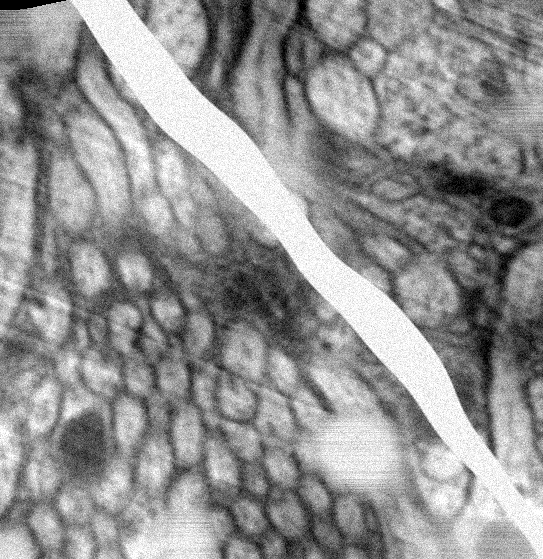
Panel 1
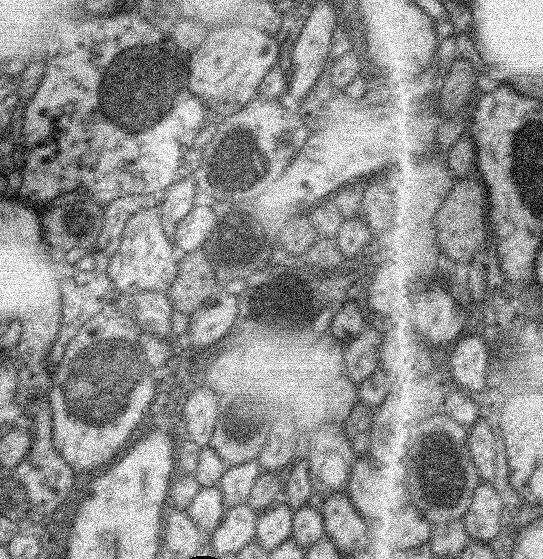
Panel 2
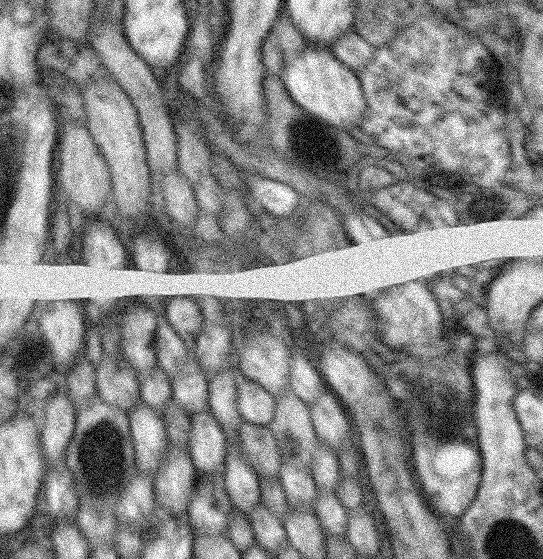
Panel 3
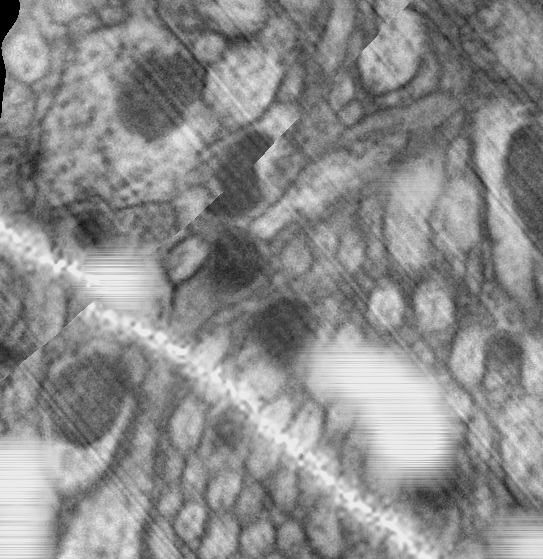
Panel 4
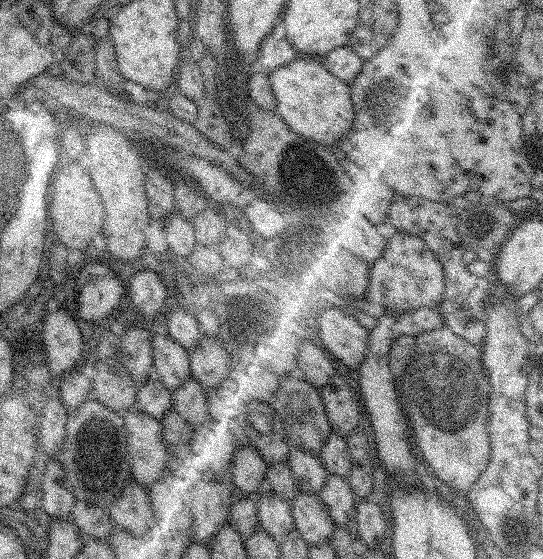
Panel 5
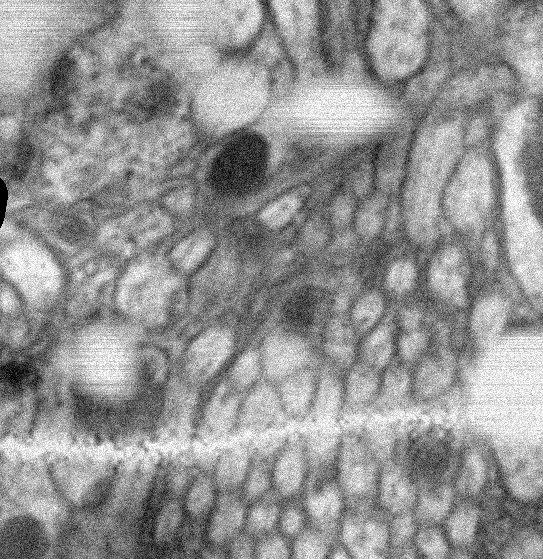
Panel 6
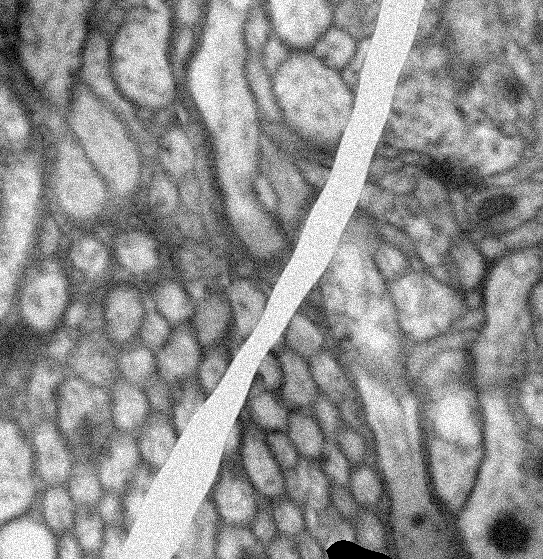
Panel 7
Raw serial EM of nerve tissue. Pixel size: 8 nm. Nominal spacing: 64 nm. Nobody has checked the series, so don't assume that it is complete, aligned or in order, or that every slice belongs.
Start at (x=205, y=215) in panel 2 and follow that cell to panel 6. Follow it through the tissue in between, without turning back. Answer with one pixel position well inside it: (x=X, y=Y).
(x=189, y=255)

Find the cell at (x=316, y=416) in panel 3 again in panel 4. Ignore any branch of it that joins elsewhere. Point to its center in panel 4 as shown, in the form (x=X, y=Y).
(x=185, y=425)

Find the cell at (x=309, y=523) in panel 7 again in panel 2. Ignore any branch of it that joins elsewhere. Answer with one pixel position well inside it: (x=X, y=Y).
(x=237, y=525)

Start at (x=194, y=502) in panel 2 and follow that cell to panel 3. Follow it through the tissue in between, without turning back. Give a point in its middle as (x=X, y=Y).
(x=333, y=516)

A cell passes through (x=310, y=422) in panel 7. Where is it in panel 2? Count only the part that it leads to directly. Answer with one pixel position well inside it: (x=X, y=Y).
(x=236, y=482)

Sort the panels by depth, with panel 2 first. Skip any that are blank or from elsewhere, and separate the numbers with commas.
2, 4, 5, 6, 3, 1, 7

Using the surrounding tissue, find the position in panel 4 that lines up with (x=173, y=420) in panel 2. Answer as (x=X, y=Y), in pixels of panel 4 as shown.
(x=157, y=437)

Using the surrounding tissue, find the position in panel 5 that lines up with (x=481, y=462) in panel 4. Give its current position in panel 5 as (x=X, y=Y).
(x=51, y=457)

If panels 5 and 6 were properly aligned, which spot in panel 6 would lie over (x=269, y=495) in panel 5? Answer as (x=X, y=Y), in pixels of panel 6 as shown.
(x=268, y=504)

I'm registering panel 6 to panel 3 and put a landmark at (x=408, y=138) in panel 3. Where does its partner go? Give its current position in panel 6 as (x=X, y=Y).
(x=144, y=154)

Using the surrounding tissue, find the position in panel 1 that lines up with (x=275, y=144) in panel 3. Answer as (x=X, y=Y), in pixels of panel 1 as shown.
(x=291, y=150)

